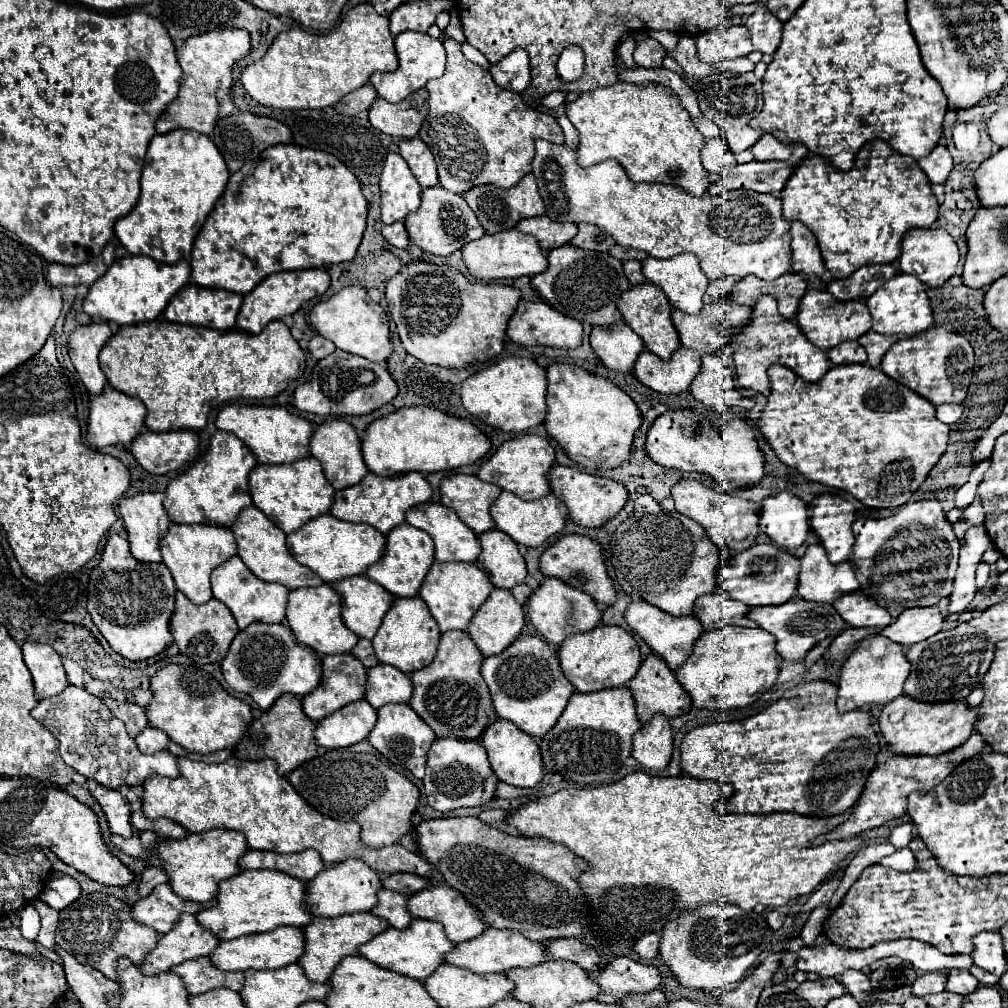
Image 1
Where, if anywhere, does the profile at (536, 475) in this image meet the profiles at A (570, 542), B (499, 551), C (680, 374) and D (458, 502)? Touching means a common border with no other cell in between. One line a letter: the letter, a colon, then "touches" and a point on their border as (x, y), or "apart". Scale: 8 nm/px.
A: apart
B: apart
C: apart
D: touches (489, 483)

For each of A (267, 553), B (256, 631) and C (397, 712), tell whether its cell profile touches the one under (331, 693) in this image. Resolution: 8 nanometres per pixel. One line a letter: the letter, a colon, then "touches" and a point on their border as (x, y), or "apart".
A: apart
B: touches (315, 686)
C: apart

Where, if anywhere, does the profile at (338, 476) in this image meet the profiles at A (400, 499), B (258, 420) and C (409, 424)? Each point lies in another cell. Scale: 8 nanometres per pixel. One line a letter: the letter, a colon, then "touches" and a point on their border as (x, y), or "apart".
A: touches (354, 483)
B: touches (309, 441)
C: touches (361, 455)

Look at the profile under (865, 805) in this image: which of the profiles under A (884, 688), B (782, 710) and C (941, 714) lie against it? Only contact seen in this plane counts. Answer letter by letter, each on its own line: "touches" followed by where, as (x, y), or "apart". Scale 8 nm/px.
A: apart
B: touches (863, 785)
C: touches (934, 755)

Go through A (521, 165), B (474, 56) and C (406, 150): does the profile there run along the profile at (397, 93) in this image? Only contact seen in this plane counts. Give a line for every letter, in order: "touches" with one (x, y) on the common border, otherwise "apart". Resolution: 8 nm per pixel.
A: touches (444, 66)
B: apart
C: apart

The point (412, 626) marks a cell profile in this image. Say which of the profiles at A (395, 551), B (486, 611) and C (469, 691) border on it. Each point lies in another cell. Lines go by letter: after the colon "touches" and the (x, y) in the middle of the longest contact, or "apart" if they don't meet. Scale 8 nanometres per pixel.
A: touches (406, 596)
B: apart
C: touches (433, 656)

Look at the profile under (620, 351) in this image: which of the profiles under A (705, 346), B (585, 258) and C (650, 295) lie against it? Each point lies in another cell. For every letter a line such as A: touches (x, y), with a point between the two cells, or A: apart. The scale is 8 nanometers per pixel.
A: apart
B: touches (607, 325)
C: touches (635, 332)

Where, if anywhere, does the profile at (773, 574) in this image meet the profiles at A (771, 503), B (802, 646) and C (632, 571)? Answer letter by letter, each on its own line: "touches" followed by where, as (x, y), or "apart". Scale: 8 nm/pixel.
A: touches (782, 547)
B: touches (772, 605)
C: touches (716, 576)

